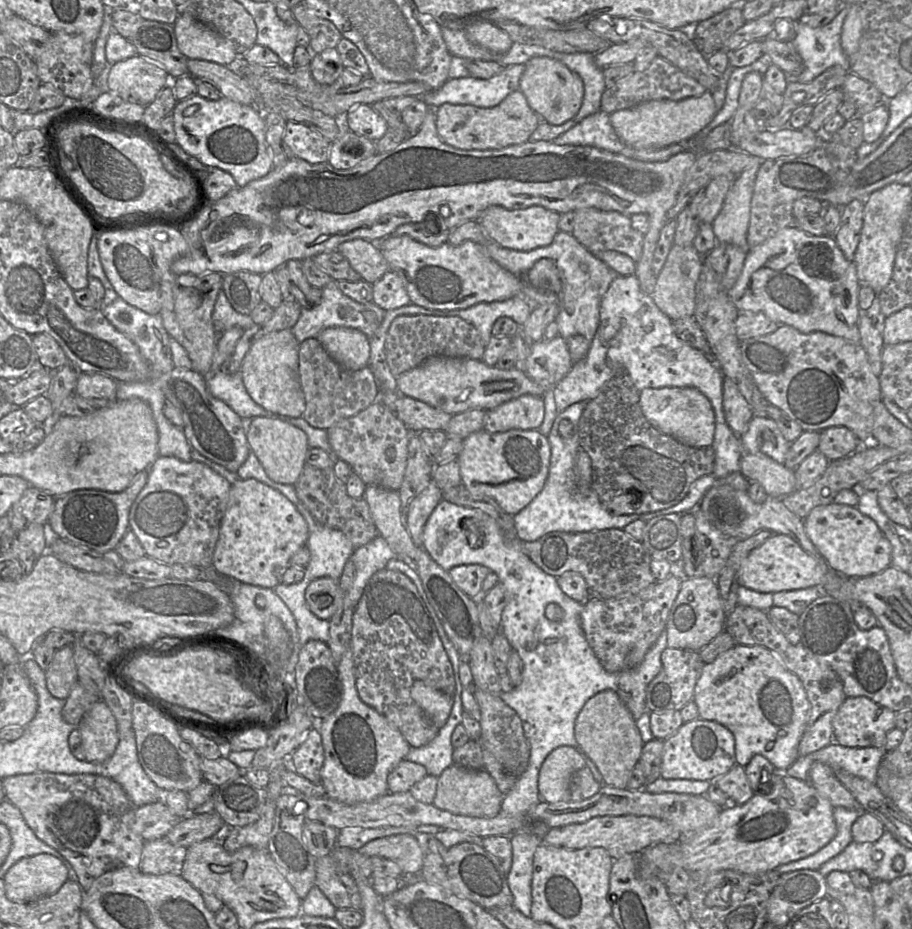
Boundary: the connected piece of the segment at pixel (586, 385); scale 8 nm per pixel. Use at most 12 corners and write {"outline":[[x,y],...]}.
{"outline":[[616,275],[560,413],[618,372],[638,391],[693,387],[715,416],[713,475],[740,471],[721,370],[683,342],[637,277]]}

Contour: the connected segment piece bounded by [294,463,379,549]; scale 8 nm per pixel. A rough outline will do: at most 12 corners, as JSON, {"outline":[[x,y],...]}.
{"outline":[[306,463],[297,497],[356,548],[378,530],[364,499],[333,468]]}

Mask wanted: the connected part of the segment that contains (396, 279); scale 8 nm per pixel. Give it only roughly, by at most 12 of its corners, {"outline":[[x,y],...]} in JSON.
{"outline":[[387,271],[372,289],[386,311],[411,304],[402,278]]}

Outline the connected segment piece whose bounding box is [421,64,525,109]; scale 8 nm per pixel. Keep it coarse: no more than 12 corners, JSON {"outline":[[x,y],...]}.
{"outline":[[524,64],[504,67],[489,79],[449,78],[421,98],[492,108],[519,90]]}

